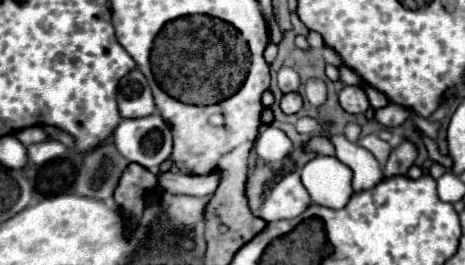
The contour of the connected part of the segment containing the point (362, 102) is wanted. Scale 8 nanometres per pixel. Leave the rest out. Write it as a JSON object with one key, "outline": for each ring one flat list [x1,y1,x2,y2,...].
{"outline":[[343,86,343,90,339,92,339,104,345,112,351,112,351,114,367,112,371,108,365,92,359,86]]}

